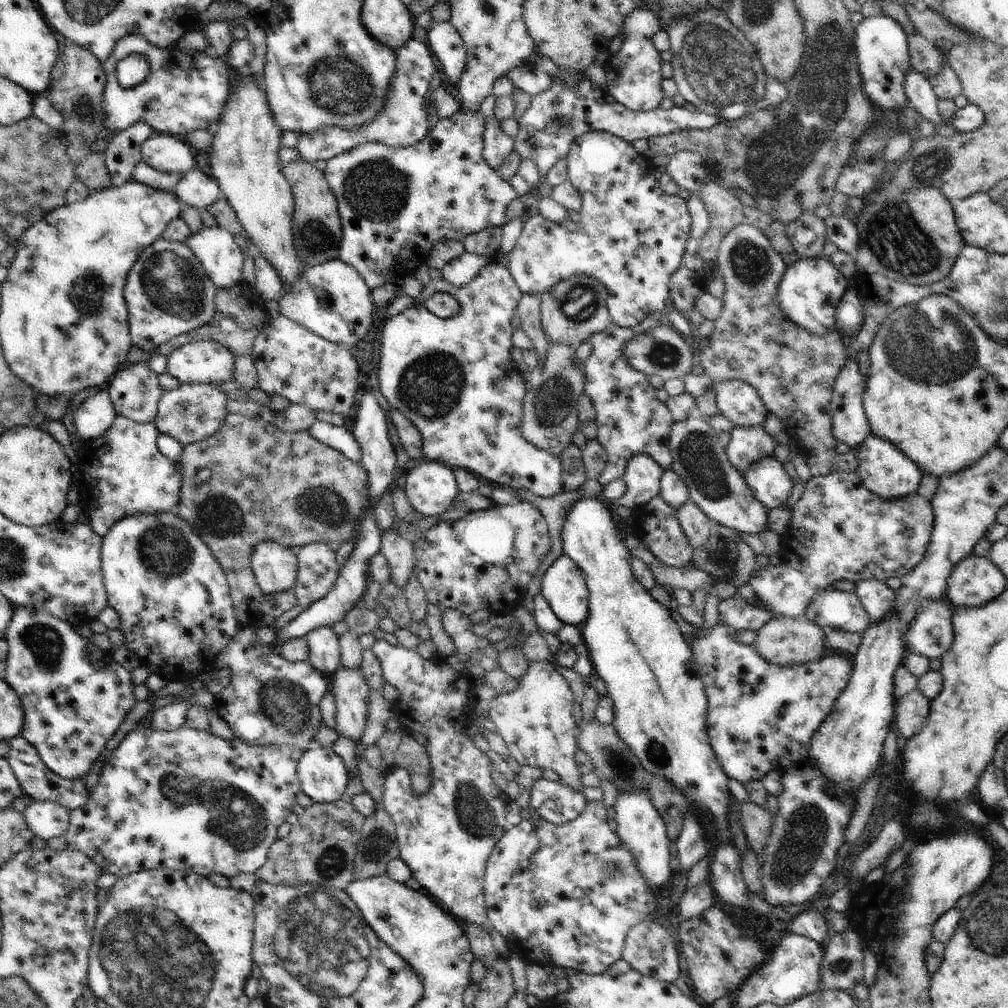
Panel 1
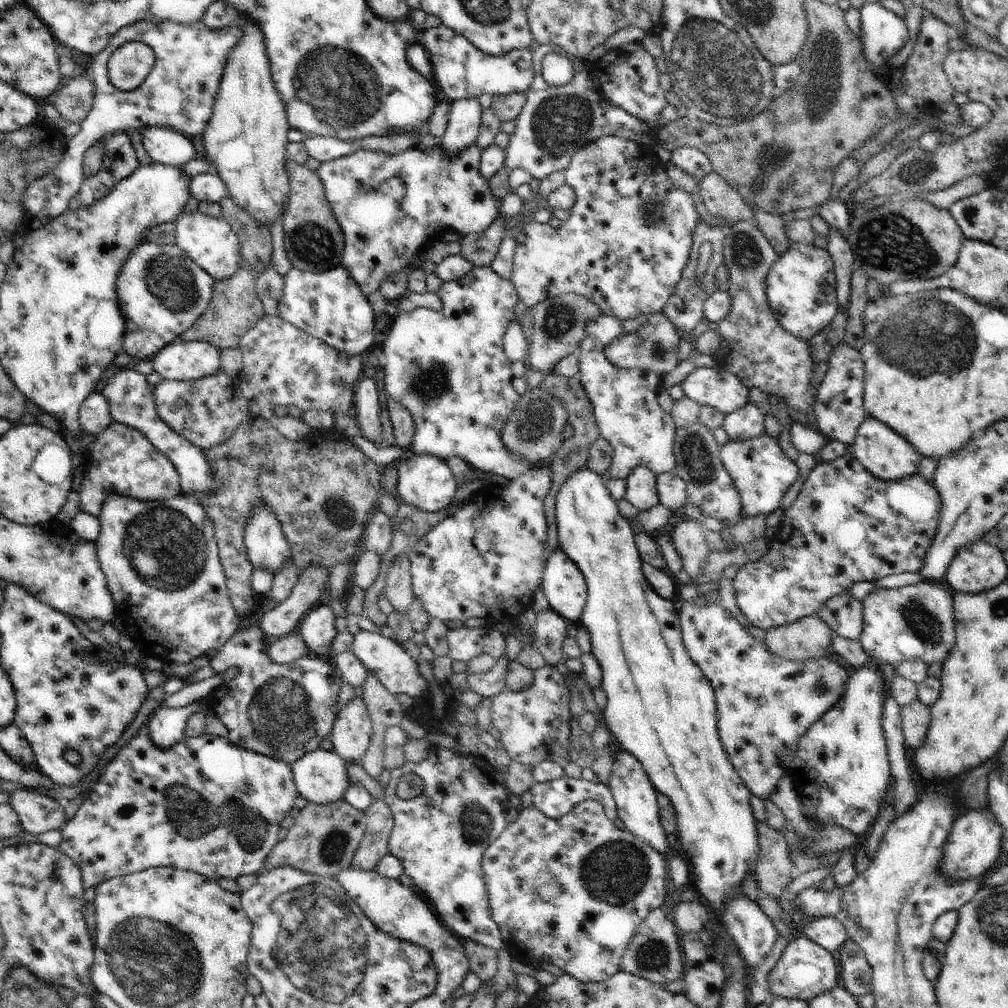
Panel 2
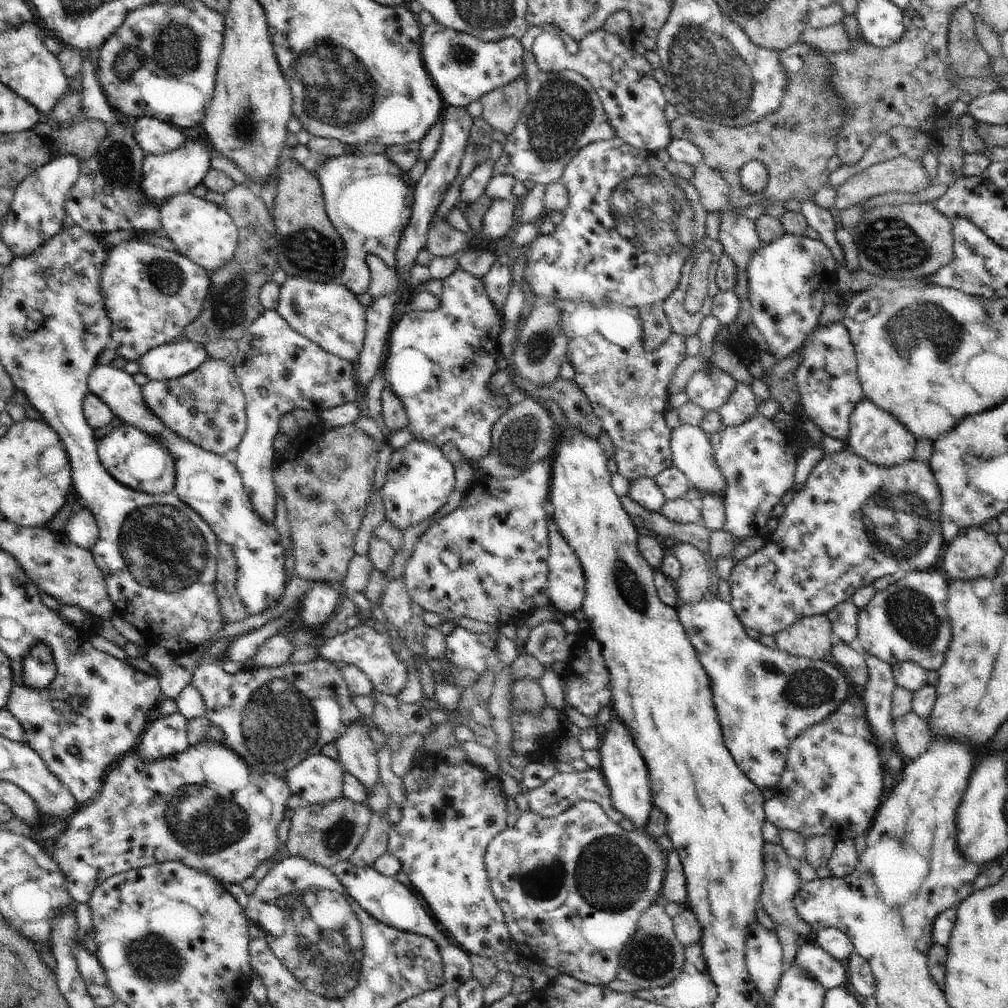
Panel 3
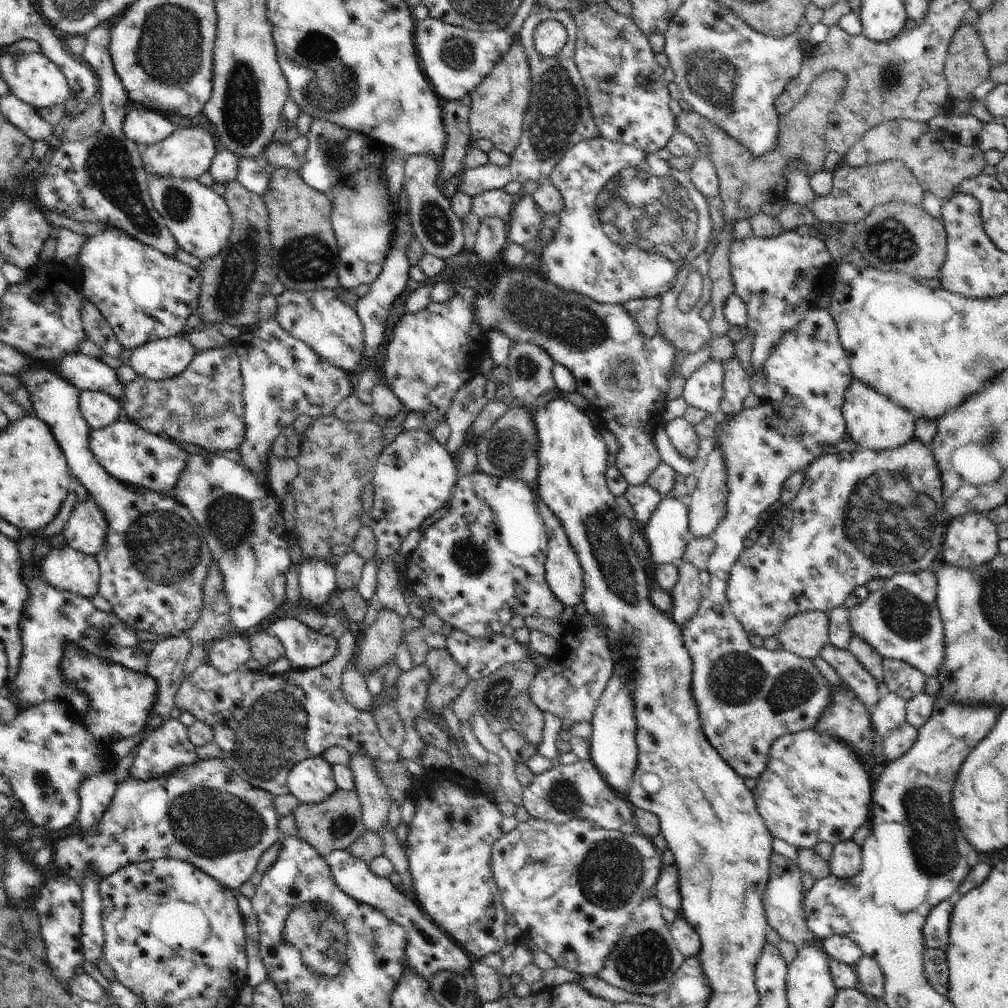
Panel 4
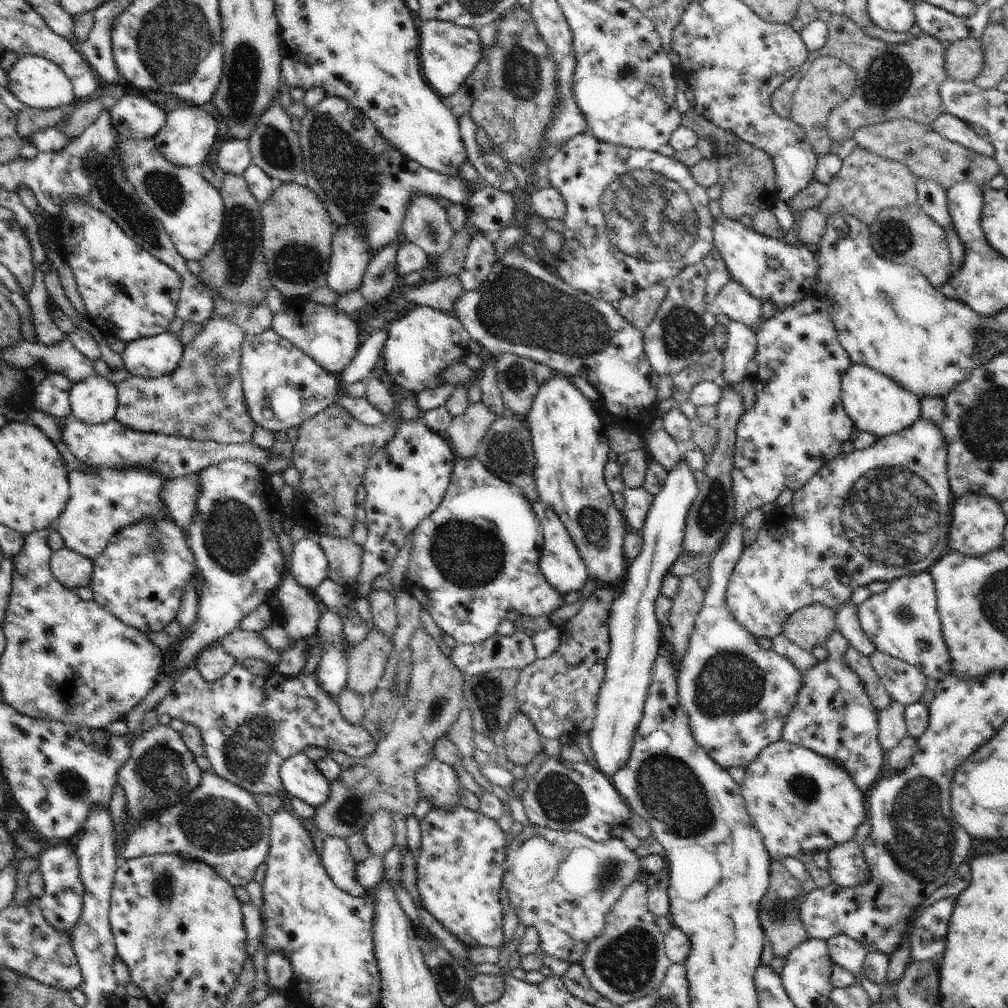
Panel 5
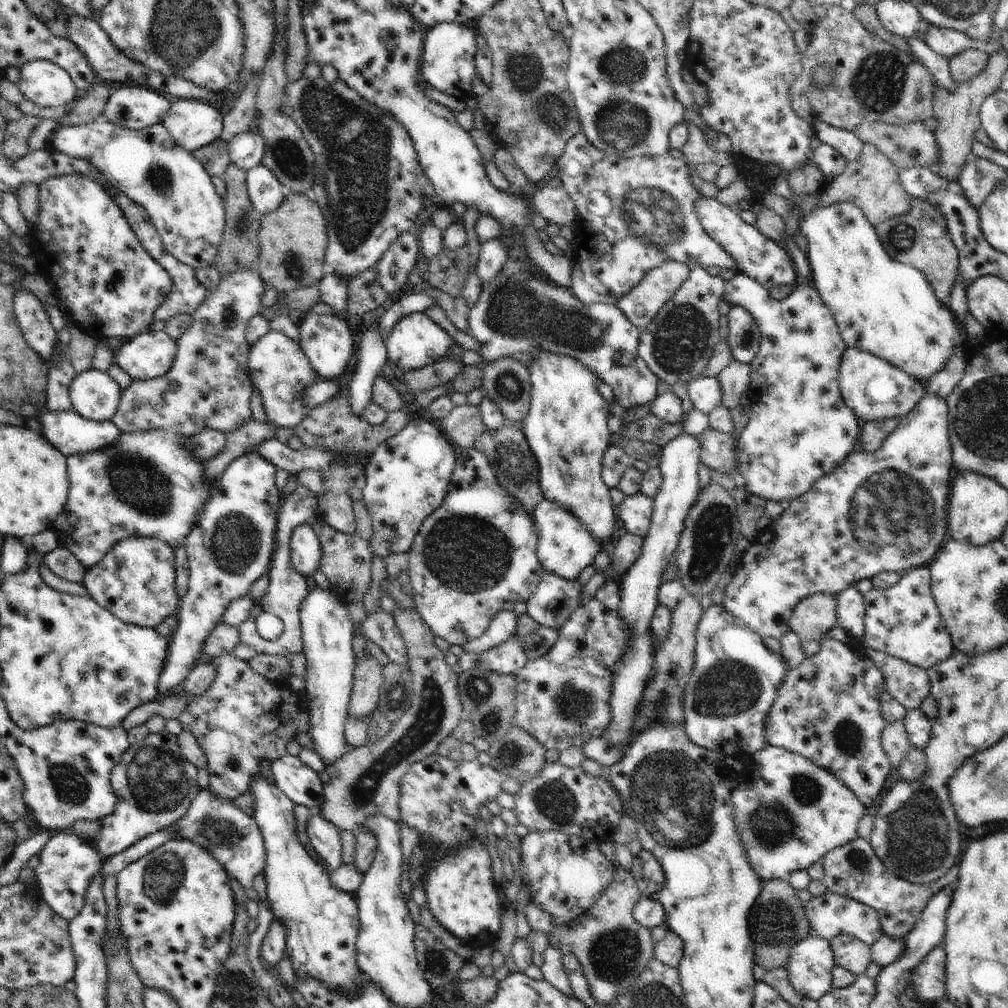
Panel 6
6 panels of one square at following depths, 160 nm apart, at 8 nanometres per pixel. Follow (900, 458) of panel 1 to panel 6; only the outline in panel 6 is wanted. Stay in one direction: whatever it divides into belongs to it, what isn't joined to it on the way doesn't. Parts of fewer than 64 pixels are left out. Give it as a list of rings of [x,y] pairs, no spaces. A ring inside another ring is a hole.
[[[846,347],[839,368],[839,389],[862,423],[905,417],[925,395],[925,384],[869,352]]]

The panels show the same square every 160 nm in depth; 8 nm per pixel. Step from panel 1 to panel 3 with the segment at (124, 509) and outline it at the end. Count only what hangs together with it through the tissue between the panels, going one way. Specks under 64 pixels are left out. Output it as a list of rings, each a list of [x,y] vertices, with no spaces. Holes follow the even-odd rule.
[[[124,423],[107,436],[98,439],[97,455],[104,468],[128,488],[151,495],[162,495],[171,492],[175,487],[174,458],[163,444],[135,426]]]

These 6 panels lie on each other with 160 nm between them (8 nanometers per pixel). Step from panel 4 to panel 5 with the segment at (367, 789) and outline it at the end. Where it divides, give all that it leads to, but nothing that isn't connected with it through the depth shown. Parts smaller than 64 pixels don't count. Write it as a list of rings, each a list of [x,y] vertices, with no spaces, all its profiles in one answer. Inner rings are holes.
[[[376,810],[363,831],[369,857],[385,857],[394,842],[394,820],[388,810]]]

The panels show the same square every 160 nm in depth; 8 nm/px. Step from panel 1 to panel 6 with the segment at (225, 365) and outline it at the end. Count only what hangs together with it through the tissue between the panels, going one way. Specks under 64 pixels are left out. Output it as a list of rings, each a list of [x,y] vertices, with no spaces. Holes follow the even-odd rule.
[[[148,330],[129,339],[114,354],[114,360],[133,380],[163,377],[172,368],[177,341],[166,331]]]

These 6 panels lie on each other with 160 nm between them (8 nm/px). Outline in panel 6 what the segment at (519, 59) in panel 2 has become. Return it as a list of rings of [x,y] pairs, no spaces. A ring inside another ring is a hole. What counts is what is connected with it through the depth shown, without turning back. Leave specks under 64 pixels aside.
[[[457,22],[438,23],[427,30],[423,38],[420,69],[424,83],[458,100],[465,101],[474,95],[471,92],[471,80],[476,72],[476,35],[474,25],[461,25]]]

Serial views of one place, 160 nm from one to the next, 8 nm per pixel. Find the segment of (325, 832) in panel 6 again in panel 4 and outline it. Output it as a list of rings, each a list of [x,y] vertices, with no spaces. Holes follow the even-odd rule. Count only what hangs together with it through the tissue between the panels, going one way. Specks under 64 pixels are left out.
[[[348,849],[334,850],[324,857],[324,860],[332,872],[336,886],[347,896],[372,908],[378,908],[388,920],[406,930],[410,942],[406,948],[406,957],[408,964],[416,970],[418,976],[431,982],[434,974],[440,970],[450,970],[463,976],[471,969],[473,959],[416,906],[414,898],[406,896],[389,878],[380,878],[372,874],[368,863],[356,859]]]

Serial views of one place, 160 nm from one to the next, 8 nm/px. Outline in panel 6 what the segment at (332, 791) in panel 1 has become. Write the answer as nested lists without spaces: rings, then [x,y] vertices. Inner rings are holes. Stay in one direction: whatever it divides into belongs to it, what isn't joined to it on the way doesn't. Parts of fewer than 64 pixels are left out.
[[[284,755],[271,764],[275,785],[295,805],[320,809],[324,804],[324,785],[320,775],[294,755]]]

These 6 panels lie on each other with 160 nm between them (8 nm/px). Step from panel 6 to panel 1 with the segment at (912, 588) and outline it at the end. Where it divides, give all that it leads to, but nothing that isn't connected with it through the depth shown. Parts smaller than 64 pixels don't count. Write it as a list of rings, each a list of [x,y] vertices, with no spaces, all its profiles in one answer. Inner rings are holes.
[[[876,579],[857,581],[854,592],[859,596],[872,623],[882,620],[896,609],[893,604],[896,590],[890,589],[885,582]],[[930,601],[919,610],[905,634],[907,652],[914,651],[930,660],[942,658],[952,646],[953,608],[946,601]]]

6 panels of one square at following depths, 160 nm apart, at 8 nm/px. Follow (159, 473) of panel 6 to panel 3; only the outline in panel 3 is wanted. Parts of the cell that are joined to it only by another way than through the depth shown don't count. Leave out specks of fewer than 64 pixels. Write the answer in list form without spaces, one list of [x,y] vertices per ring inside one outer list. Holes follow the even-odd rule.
[[[82,508],[68,519],[64,533],[75,545],[91,550],[98,542],[99,526],[95,516],[88,509]]]

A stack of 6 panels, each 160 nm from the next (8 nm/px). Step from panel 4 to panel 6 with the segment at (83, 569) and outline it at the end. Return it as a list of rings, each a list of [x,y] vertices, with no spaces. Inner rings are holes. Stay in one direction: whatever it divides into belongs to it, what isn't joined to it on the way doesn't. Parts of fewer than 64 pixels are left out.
[[[58,545],[52,552],[44,555],[43,562],[60,578],[70,582],[83,582],[87,568],[65,546]]]

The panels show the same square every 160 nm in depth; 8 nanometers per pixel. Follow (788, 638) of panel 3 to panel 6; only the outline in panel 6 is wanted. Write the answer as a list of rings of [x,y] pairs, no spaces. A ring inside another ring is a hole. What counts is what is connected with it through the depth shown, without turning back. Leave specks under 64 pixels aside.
[[[816,592],[801,600],[792,611],[788,621],[789,630],[804,641],[820,641],[836,624],[837,598],[834,595]]]

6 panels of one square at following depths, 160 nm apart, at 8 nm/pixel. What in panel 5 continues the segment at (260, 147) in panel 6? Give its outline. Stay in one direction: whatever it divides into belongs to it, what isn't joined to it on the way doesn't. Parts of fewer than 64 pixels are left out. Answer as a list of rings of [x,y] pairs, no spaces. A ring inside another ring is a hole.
[[[229,137],[215,150],[215,162],[226,174],[242,175],[253,163],[252,152],[246,140],[235,140]]]

